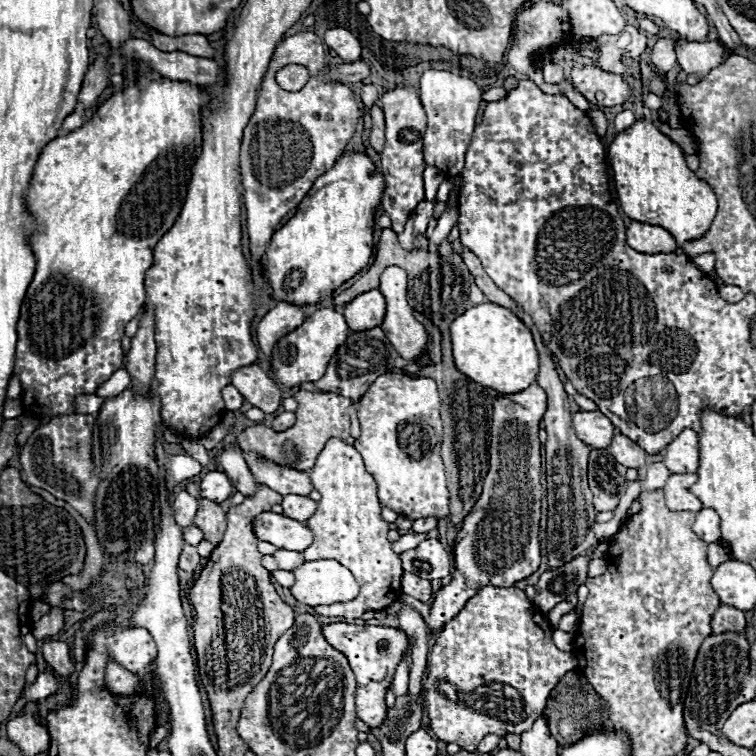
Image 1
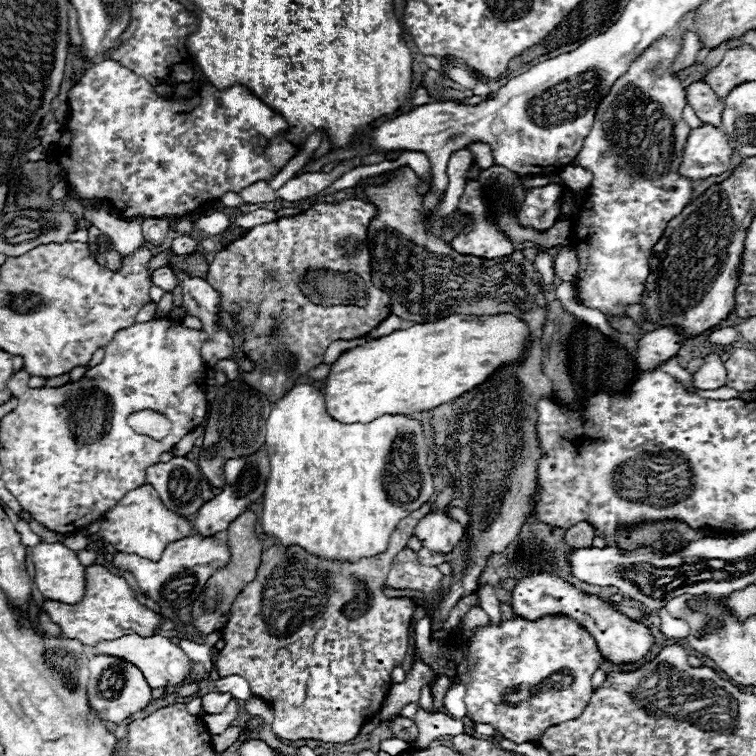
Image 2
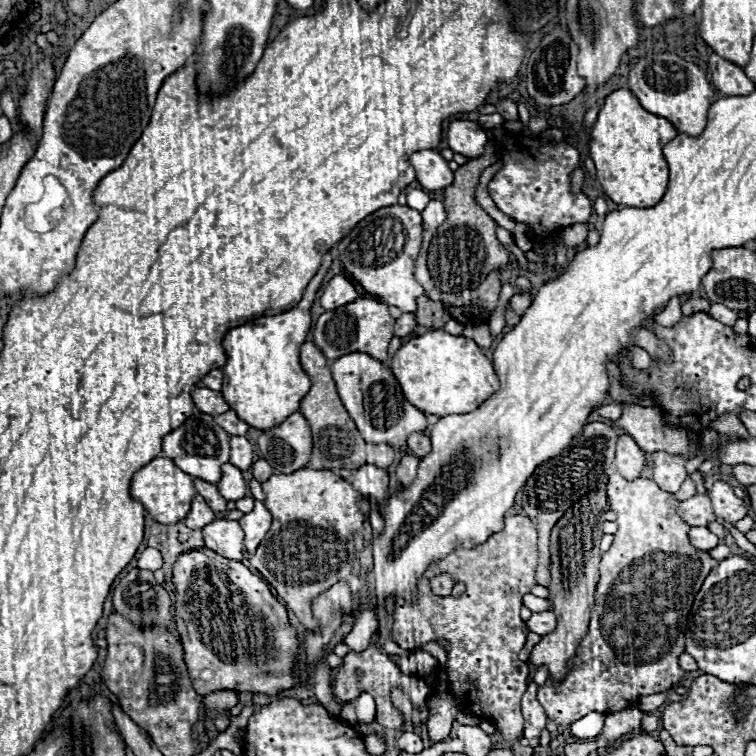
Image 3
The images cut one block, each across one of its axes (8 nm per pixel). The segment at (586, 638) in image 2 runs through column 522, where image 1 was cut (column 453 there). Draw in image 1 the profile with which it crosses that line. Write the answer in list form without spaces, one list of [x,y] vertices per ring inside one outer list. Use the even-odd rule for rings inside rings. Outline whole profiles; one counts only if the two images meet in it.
[[[484,586],[476,596],[472,596],[460,614],[450,620],[438,634],[436,644],[428,656],[428,678],[424,684],[424,704],[430,714],[430,728],[444,742],[454,742],[468,752],[474,752],[484,736],[496,734],[506,736],[508,732],[522,734],[534,720],[544,712],[546,700],[560,682],[560,678],[574,670],[578,660],[572,652],[562,652],[552,642],[552,626],[542,612],[534,608],[526,592],[510,586],[496,588]],[[438,684],[452,684],[456,696],[438,692]]]

